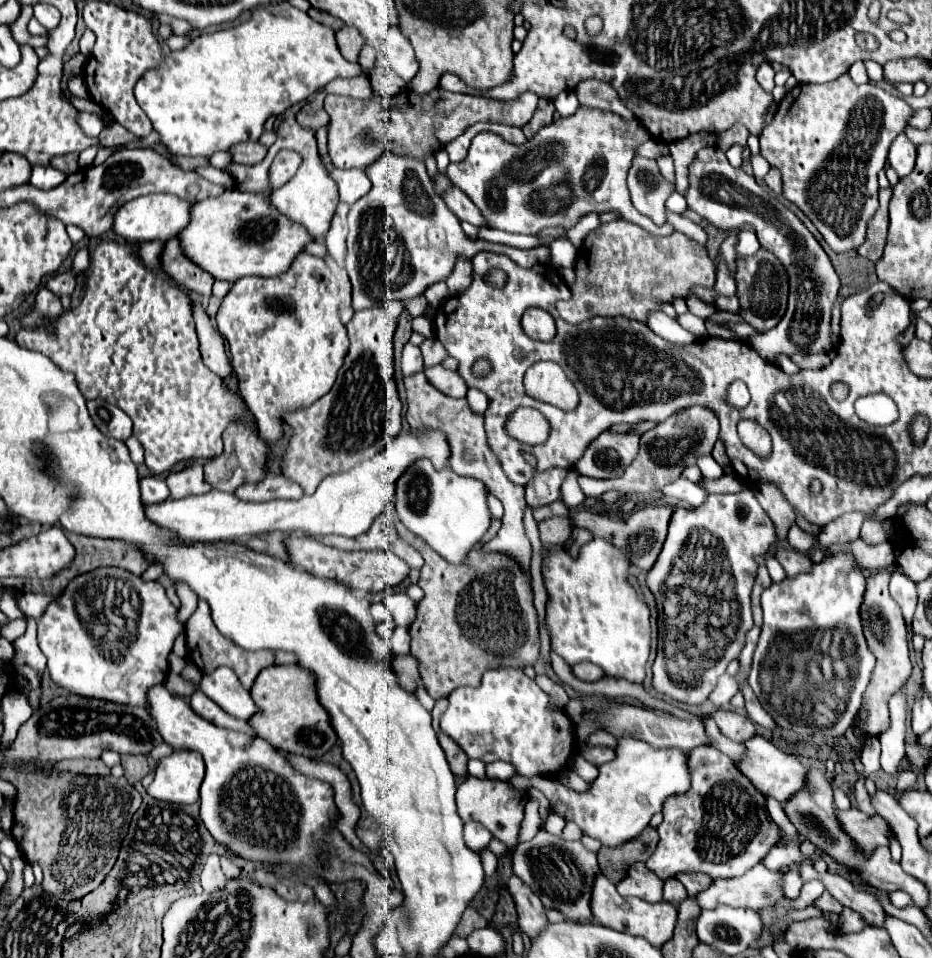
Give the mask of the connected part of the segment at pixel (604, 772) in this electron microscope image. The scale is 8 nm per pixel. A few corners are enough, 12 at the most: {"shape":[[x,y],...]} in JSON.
{"shape":[[624,736],[586,792],[516,775],[616,848],[690,790],[686,752]]}

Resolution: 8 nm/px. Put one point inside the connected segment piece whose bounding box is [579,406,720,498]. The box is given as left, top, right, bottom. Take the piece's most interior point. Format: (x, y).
(665, 450)

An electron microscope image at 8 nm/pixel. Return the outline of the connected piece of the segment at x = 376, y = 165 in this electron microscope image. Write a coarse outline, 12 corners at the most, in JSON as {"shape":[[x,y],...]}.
{"shape":[[382,154],[348,212],[354,310],[410,300],[460,254],[468,238],[420,158]]}

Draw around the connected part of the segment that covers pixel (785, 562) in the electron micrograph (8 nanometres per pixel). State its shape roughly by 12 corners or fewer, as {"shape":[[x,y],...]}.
{"shape":[[788,546],[776,548],[776,560],[790,578],[806,574],[812,560]]}

